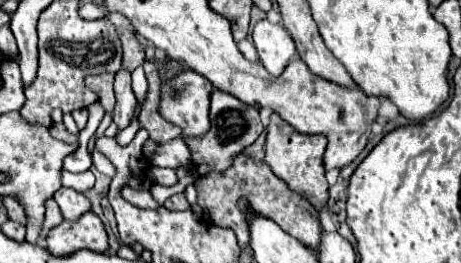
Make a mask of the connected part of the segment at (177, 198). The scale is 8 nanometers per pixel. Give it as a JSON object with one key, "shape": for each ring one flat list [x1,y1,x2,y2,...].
{"shape":[[177,193,165,201,165,207,173,209,173,211,185,211,185,209,189,209,189,203,187,203,183,193]]}

